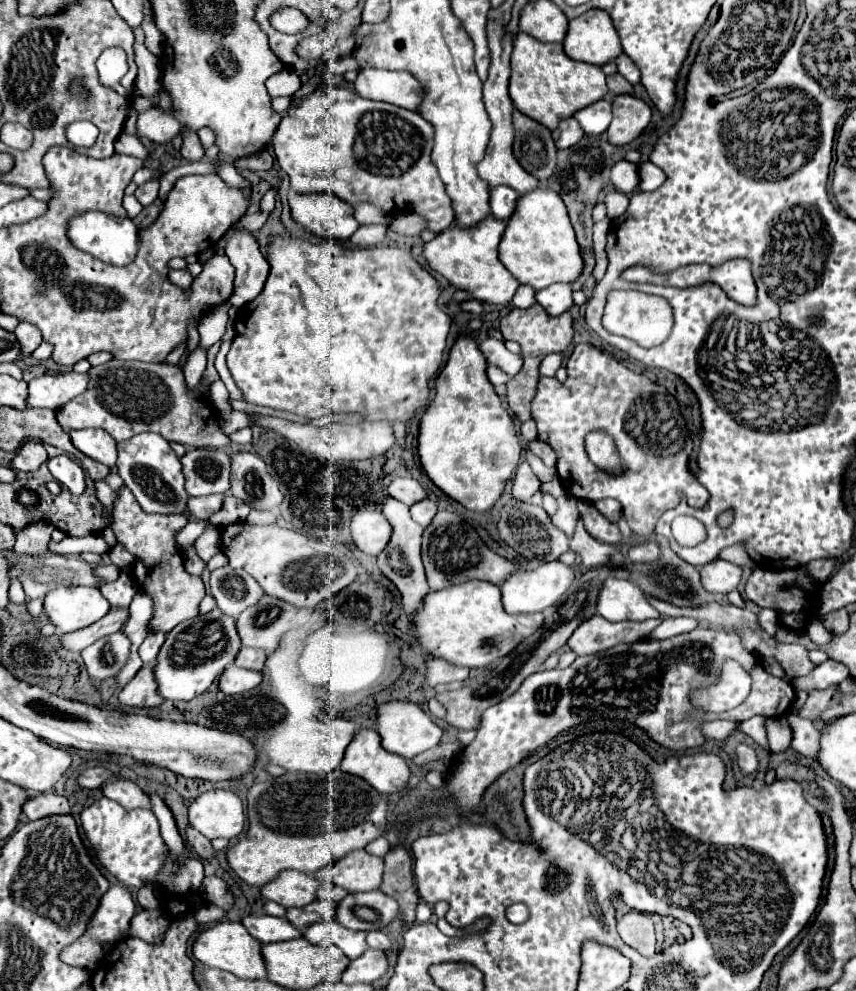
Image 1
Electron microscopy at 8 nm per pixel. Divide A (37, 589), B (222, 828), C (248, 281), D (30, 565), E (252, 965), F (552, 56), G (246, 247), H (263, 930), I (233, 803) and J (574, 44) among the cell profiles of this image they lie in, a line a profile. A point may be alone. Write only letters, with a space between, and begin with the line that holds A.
A D
B I
C G
E
F
H
J

